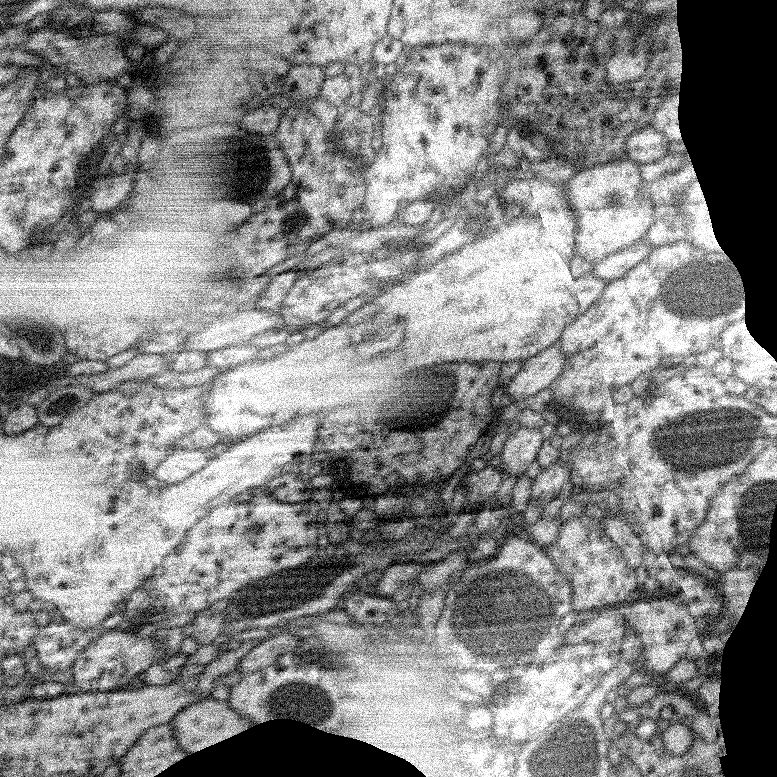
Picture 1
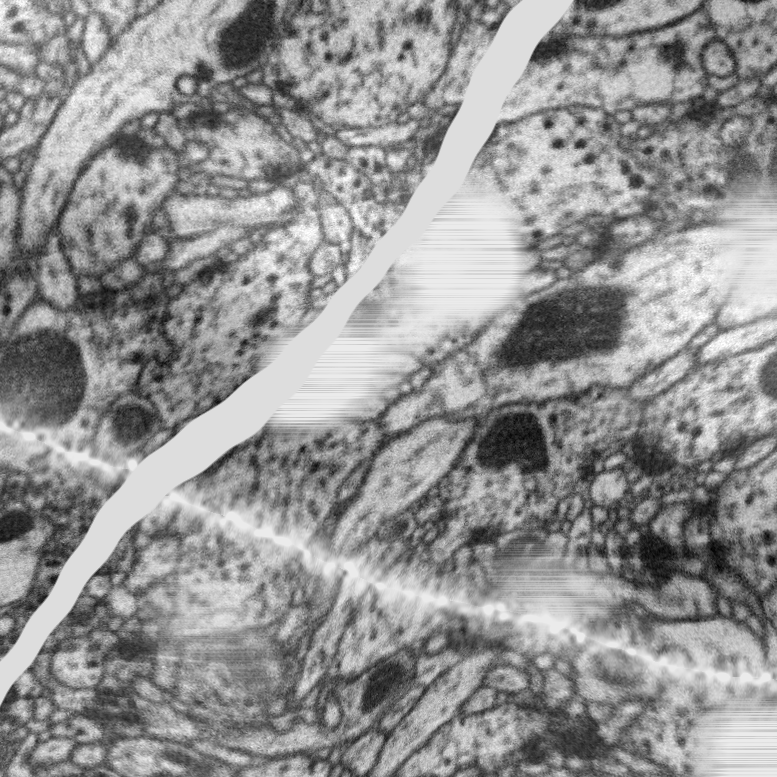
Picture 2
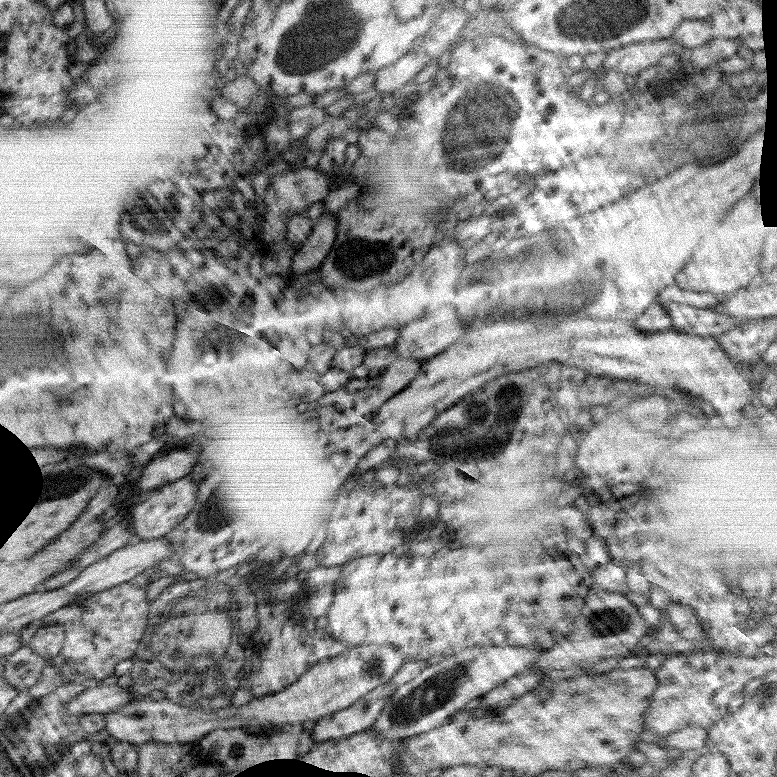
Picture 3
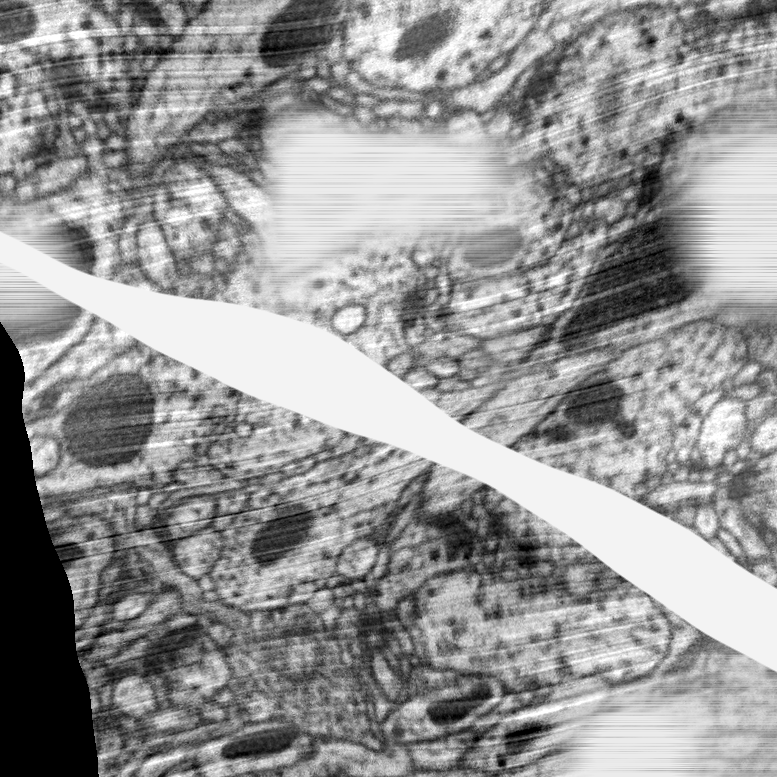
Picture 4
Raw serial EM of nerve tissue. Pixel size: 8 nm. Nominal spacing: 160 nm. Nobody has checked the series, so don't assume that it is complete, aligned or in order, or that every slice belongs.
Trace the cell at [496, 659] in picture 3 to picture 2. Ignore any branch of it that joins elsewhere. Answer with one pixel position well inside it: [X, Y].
[444, 699]

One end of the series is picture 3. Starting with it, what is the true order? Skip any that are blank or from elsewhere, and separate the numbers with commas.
3, 4, 2, 1

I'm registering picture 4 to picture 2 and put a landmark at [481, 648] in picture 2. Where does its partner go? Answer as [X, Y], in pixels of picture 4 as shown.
[549, 692]

